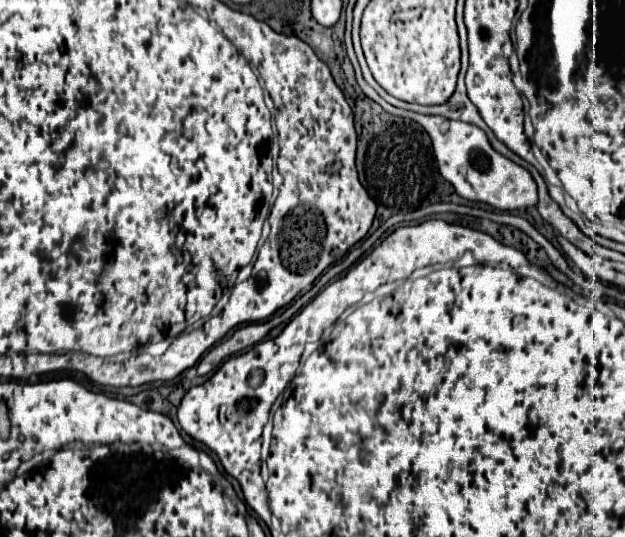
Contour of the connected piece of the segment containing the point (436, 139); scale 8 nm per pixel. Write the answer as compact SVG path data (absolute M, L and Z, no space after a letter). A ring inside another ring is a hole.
M416 112L402 114L402 118L412 118L430 134L434 144L434 156L438 160L440 174L456 188L456 192L472 202L484 202L498 210L526 210L528 206L536 206L536 182L532 180L530 172L522 166L514 164L512 160L498 154L486 134L466 122L454 122L442 116L424 116Z

